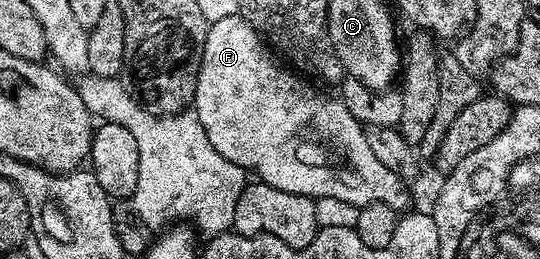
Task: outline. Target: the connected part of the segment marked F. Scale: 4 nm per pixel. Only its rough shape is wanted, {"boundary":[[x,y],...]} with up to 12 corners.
{"boundary":[[209,24],[194,111],[290,194],[403,209],[343,100]]}

